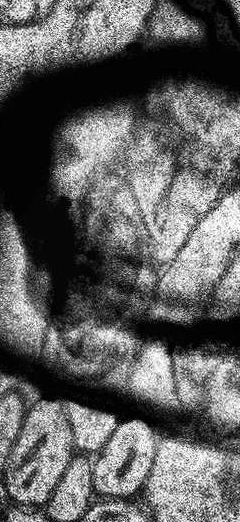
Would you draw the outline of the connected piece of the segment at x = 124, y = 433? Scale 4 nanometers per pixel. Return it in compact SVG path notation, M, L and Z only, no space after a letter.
M137 416L131 417L130 420L118 419L115 431L111 433L111 438L107 441L107 446L92 461L94 493L100 499L102 496L105 500L125 500L121 502L132 501L129 500L132 496L140 497L147 482L147 474L151 474L151 465L155 462L158 439L158 433L153 433L153 428L147 421L140 420Z

